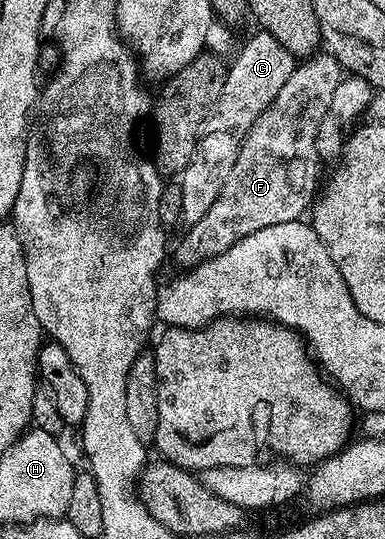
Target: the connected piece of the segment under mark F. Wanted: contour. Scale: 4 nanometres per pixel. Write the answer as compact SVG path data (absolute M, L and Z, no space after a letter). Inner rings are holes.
M316 52L296 65L289 80L285 80L277 96L273 96L269 108L253 120L241 144L241 152L237 152L237 164L233 164L225 188L221 188L221 196L217 196L209 212L186 231L188 234L179 246L179 262L183 268L217 256L237 240L261 232L261 228L298 222L308 213L317 194L315 184L321 167L316 157L315 137L329 112L333 92L344 76L338 60L326 52Z

